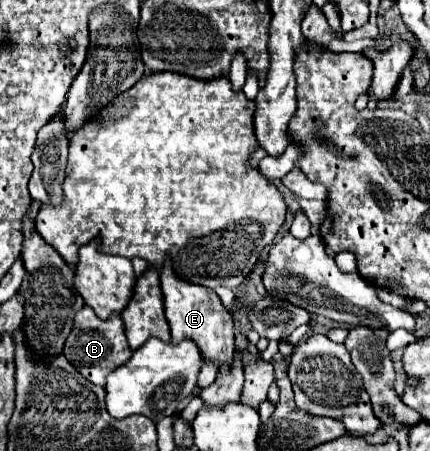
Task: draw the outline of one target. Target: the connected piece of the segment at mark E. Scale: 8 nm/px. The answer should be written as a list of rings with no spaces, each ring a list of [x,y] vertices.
[[[161,268],[161,288],[165,296],[165,316],[171,326],[171,344],[179,344],[181,340],[193,340],[201,352],[203,362],[213,362],[217,366],[233,364],[233,318],[223,308],[219,296],[201,286],[185,284],[177,280],[169,268]]]

